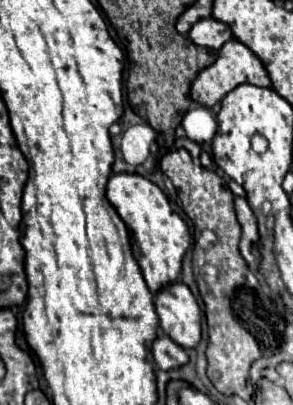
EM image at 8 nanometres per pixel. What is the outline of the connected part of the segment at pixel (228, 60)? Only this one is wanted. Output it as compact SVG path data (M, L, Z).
M229 39L229 41L221 47L217 61L215 61L213 65L205 67L205 69L197 75L195 83L191 85L191 99L197 101L199 105L205 105L205 107L217 107L219 101L221 101L231 89L235 89L237 85L241 85L241 83L245 83L245 81L251 83L251 85L259 85L259 87L271 87L269 73L267 73L267 69L263 67L263 63L259 61L259 57L257 57L247 45L243 45L241 41Z

